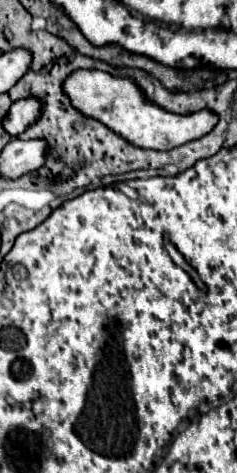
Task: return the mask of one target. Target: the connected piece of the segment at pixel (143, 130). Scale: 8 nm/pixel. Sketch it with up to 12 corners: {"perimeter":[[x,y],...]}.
{"perimeter":[[74,70],[70,104],[144,150],[172,150],[218,122],[148,102],[130,78]]}

